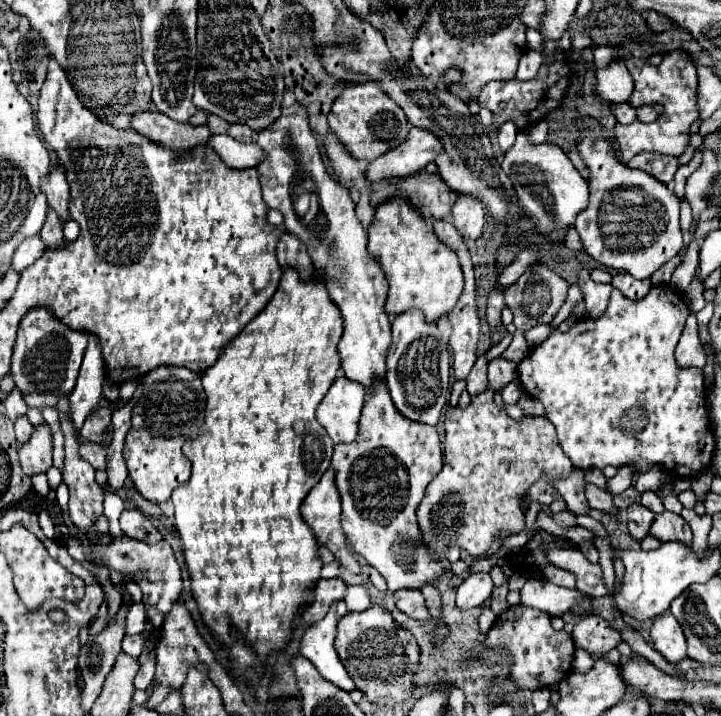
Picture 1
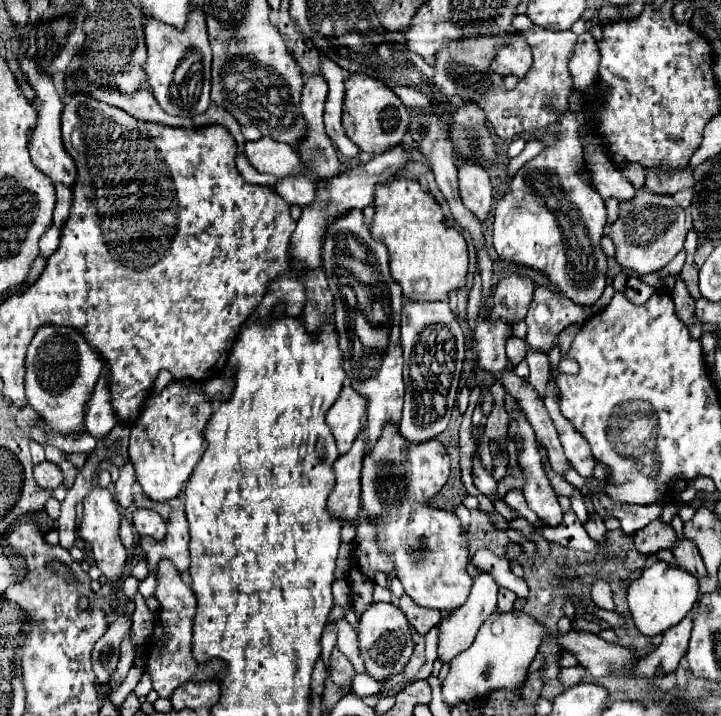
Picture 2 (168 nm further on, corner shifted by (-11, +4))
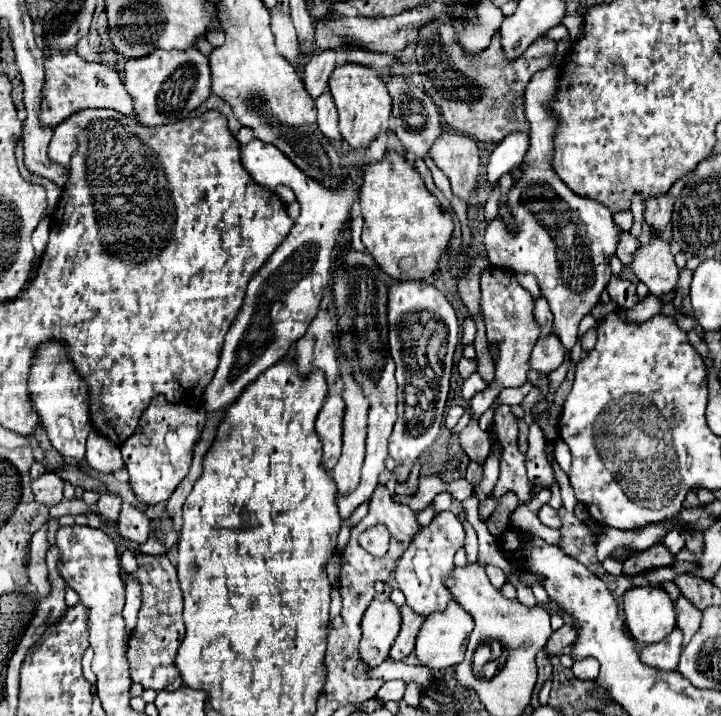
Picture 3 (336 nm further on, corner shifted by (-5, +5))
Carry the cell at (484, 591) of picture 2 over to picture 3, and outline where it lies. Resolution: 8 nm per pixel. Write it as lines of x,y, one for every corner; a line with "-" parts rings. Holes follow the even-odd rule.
450,600
448,608
444,612
434,612
434,614
426,616
426,622
424,622
424,626
416,638
414,654
418,656
418,660
424,666
428,666
436,672
442,668
448,668
452,664
458,664
464,660
466,640
468,640
472,630
474,630
474,618
456,600

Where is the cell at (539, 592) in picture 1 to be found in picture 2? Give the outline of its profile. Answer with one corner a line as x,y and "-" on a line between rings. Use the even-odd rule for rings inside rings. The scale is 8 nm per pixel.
656,561
652,567
644,569
642,577
632,581
628,587
628,607
634,619
634,625
640,633
654,637
676,623
680,623
688,611
694,607
694,601
698,599
698,581
690,577
690,573
684,573
682,569
670,567
662,561

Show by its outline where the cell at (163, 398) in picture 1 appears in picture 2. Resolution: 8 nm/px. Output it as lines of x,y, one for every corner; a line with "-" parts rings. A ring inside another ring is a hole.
178,381
170,383
168,387
164,387
160,393
154,393
152,397
148,397
148,405
144,407
140,419
136,421
136,425
132,425
132,433
130,433
130,461
134,465
136,471
136,479
144,491
144,495
152,501
170,501
174,497
178,497
182,485
188,481
192,469
196,467
196,463
200,461
200,457
204,455
206,443
204,443
204,427
208,423
212,415
212,403
208,403
204,399
204,395
200,393
200,389
190,391
188,387
180,385

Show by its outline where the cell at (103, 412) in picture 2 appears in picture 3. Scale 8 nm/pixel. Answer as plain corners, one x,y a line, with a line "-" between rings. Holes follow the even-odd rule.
90,432
88,444
86,444
86,462
98,470
98,472
114,472
124,466
120,448
110,444
102,434

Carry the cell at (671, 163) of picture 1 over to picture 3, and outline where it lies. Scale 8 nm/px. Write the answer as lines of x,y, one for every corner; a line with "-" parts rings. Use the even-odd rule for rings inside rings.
670,192
662,196
652,196
646,200
644,218
646,218
646,224
656,232
662,232
666,228
666,224
672,218
672,212
674,212
674,198

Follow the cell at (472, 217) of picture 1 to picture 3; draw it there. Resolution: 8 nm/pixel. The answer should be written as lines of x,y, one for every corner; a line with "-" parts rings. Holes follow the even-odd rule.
444,132
430,148
430,156
448,176
454,196
466,202
478,186
480,154
476,142
462,134

